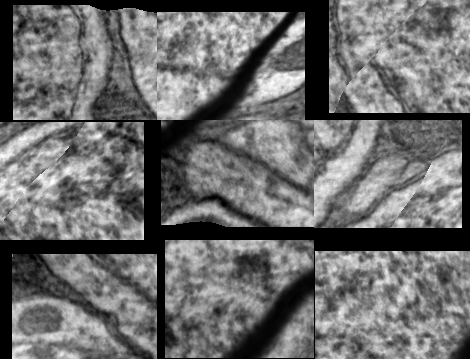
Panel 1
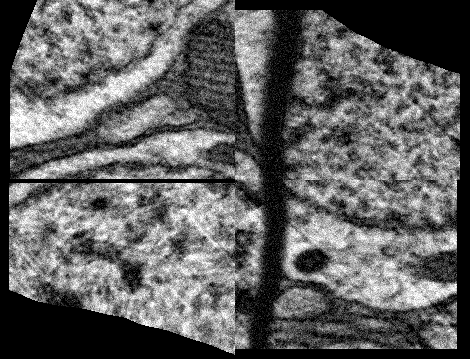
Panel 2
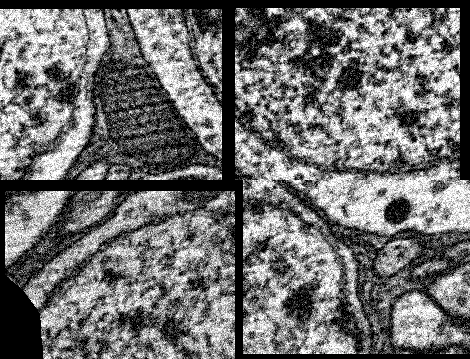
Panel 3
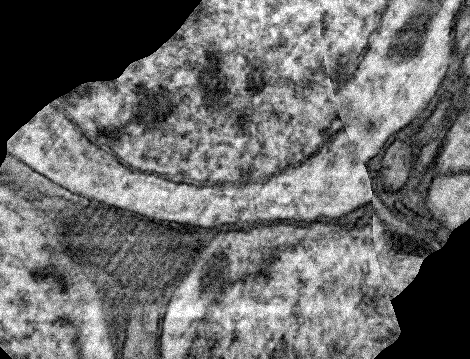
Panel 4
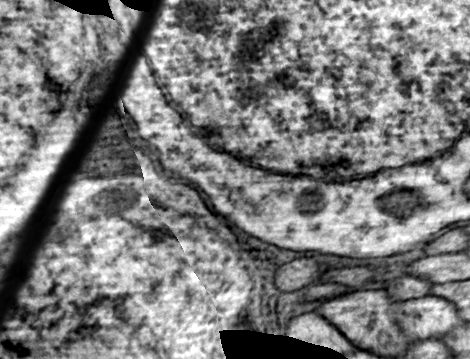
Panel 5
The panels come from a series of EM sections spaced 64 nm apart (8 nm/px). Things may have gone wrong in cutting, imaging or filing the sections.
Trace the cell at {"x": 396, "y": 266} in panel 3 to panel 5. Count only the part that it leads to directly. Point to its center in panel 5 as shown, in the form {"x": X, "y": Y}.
{"x": 294, "y": 276}

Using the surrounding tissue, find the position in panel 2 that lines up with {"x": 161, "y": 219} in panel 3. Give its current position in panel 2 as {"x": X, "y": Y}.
{"x": 176, "y": 167}

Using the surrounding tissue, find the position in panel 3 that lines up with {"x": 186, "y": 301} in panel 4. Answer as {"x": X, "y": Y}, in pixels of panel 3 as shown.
{"x": 162, "y": 196}

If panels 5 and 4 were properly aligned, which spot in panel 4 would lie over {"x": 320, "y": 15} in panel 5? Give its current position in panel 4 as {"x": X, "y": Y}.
{"x": 230, "y": 16}

